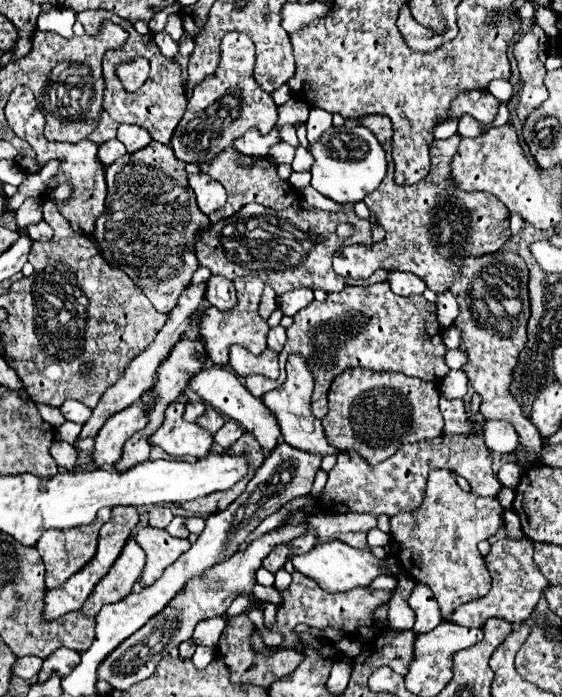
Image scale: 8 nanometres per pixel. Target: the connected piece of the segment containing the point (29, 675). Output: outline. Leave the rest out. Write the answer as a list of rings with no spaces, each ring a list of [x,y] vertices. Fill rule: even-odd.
[[[29,655],[29,657],[17,657],[15,665],[13,665],[13,675],[21,677],[21,679],[35,679],[37,673],[41,669],[41,659]]]

